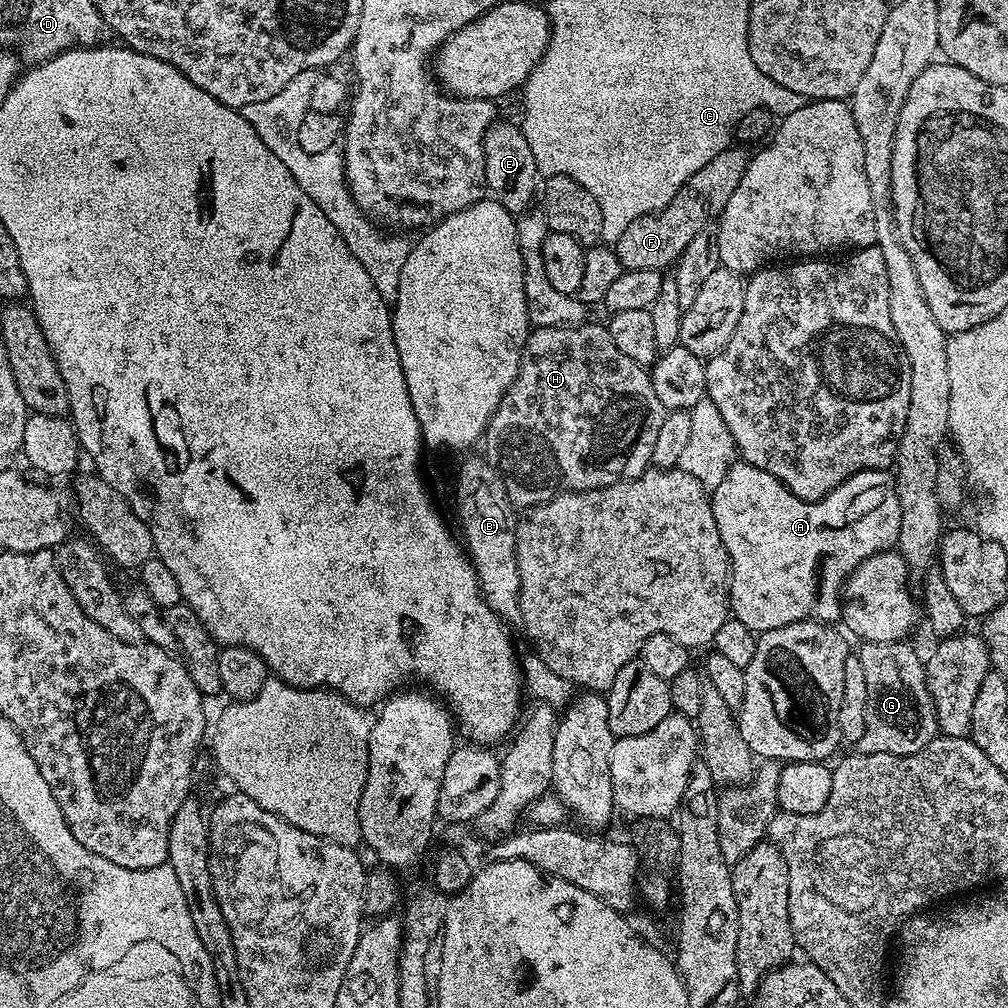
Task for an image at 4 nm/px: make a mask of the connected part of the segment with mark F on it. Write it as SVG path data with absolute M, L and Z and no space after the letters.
M729 146L722 150L698 170L670 198L670 202L661 212L651 212L638 218L622 230L622 234L614 242L614 251L624 270L654 270L667 269L673 262L679 260L680 255L697 243L696 239L704 232L708 223L719 221L726 210L726 202L738 190L738 182L742 182L742 174L750 166L753 153L744 146Z

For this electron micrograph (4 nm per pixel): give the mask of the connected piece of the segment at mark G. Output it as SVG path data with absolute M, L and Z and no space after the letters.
M897 642L895 644L865 644L859 645L858 655L862 662L862 670L866 674L866 734L862 734L862 738L854 745L855 751L865 752L866 754L894 754L895 756L909 756L910 754L918 754L918 750L922 750L930 743L931 740L937 739L938 729L936 726L936 711L934 710L934 702L930 698L930 690L928 689L928 675L924 669L924 660L914 649L908 645L908 642Z

